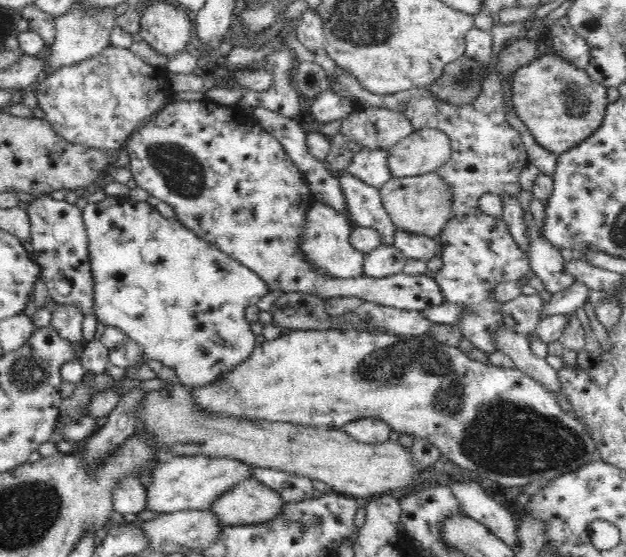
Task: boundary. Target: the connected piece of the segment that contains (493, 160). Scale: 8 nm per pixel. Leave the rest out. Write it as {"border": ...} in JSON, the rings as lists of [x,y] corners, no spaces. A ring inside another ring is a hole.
{"border":[[[474,27],[467,32],[467,39],[465,55],[481,66],[482,92],[474,101],[466,104],[454,104],[452,101],[443,100],[426,87],[388,95],[373,94],[360,83],[352,71],[340,65],[334,68],[329,86],[331,92],[338,97],[350,102],[356,100],[358,105],[384,107],[393,112],[400,112],[410,120],[414,131],[430,128],[444,133],[450,141],[450,160],[436,171],[436,175],[447,184],[451,193],[450,220],[477,214],[480,199],[485,194],[495,194],[501,198],[516,197],[521,191],[519,176],[530,164],[520,133],[512,128],[505,118],[506,102],[502,87],[504,76],[498,73],[496,55],[492,53],[491,33]]]}

